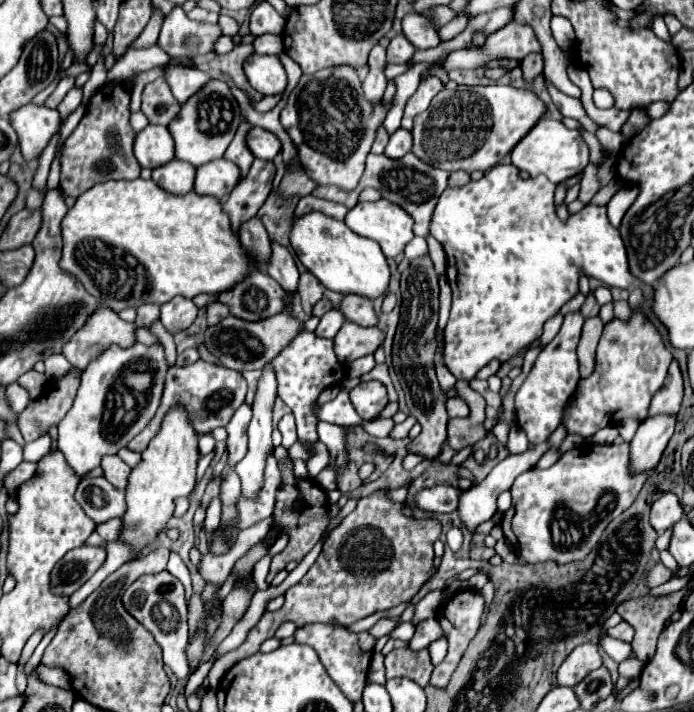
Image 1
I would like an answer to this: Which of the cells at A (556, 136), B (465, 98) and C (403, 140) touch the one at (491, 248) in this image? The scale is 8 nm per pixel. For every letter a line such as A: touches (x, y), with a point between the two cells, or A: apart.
A: touches (544, 177)
B: touches (493, 166)
C: apart

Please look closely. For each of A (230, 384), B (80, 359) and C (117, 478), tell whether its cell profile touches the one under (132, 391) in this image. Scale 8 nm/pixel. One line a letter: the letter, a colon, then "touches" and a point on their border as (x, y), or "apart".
A: touches (155, 411)
B: touches (106, 350)
C: touches (106, 455)

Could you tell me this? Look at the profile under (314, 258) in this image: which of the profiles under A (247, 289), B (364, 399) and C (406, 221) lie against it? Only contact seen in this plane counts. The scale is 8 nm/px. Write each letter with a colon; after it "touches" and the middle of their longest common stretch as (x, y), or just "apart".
A: apart
B: apart
C: touches (366, 237)

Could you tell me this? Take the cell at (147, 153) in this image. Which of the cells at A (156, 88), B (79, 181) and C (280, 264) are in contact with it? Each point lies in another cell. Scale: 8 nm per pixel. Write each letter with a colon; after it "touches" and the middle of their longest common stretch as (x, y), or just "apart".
A: touches (157, 124)
B: touches (133, 152)
C: apart

